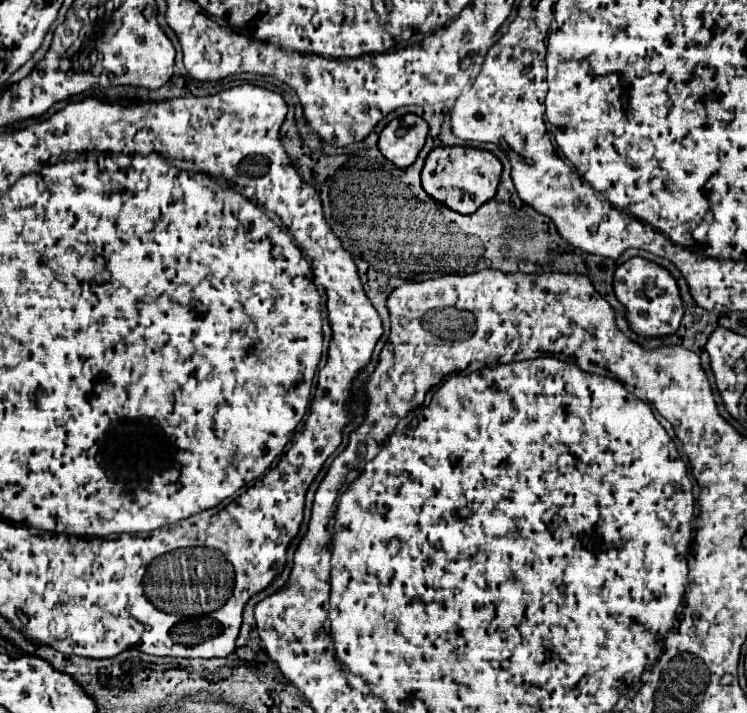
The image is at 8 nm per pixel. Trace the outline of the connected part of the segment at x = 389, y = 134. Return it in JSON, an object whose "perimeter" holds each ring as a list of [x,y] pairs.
{"perimeter":[[[406,114],[392,120],[380,134],[380,152],[398,168],[408,168],[418,158],[418,152],[426,144],[428,124],[416,114]]]}

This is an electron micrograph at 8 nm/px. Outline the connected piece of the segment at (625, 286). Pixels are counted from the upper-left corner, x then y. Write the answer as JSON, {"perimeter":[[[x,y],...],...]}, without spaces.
{"perimeter":[[[638,256],[630,258],[614,272],[614,294],[626,306],[626,318],[636,334],[666,336],[678,330],[684,316],[684,306],[680,300],[678,284],[666,268]]]}

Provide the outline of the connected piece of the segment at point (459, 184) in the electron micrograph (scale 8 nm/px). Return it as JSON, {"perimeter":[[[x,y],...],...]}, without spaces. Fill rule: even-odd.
{"perimeter":[[[464,146],[436,148],[426,158],[422,170],[422,186],[434,200],[444,204],[446,208],[460,214],[474,214],[484,202],[488,202],[496,194],[500,172],[502,172],[500,160],[488,150]]]}

